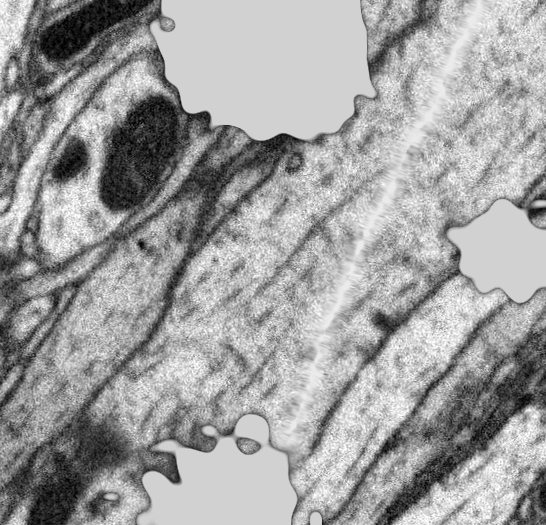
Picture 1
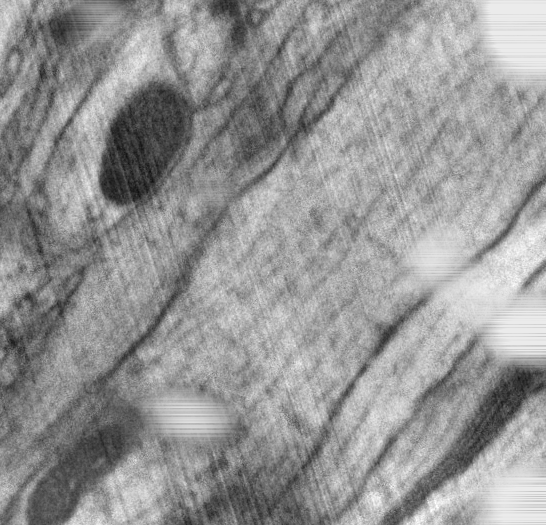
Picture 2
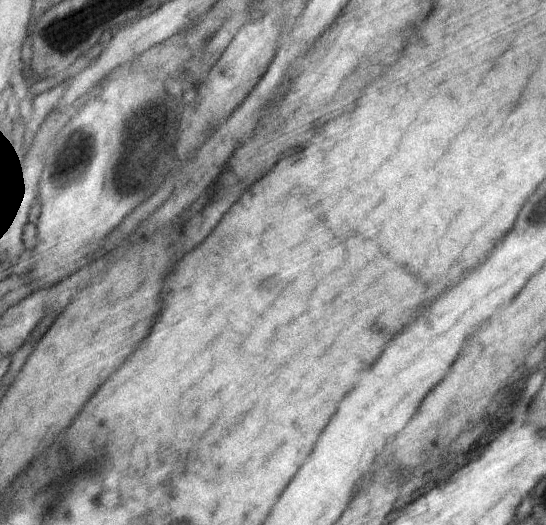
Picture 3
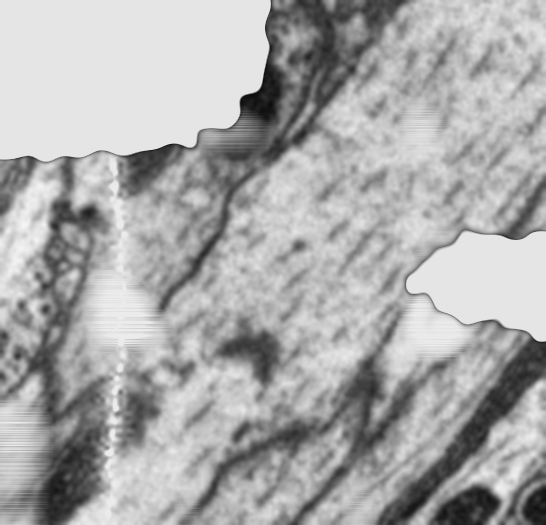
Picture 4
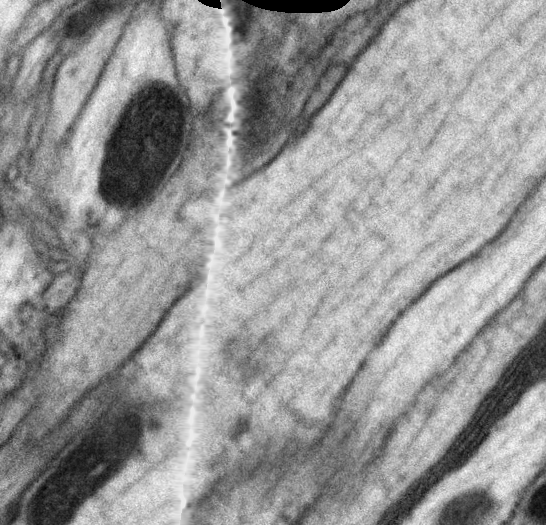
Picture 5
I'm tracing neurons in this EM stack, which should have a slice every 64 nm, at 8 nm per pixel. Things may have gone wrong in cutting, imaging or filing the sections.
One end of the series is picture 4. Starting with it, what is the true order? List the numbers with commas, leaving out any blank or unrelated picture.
4, 5, 2, 1, 3

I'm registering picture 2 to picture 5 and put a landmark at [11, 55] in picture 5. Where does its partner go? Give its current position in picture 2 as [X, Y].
[11, 49]

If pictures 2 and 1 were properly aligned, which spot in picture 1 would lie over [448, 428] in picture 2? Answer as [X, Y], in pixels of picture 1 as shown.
[450, 421]

